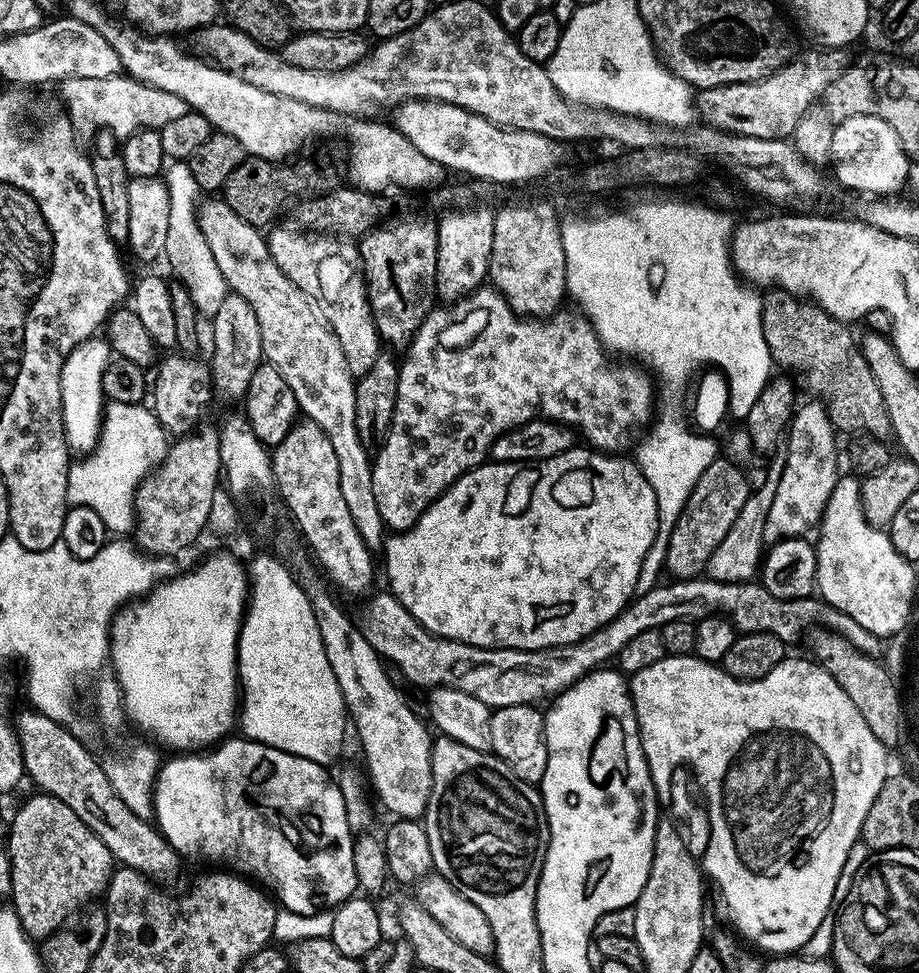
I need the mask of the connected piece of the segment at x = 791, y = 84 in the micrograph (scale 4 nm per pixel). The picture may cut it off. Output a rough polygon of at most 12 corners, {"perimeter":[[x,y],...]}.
{"perimeter":[[847,47],[699,89],[705,125],[788,140],[847,70]]}

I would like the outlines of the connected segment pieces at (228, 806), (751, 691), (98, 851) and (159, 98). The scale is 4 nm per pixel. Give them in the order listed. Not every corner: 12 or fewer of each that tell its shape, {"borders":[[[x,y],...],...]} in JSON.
{"borders":[[[257,740],[165,759],[154,823],[314,915],[357,891],[329,769]],[[811,658],[631,673],[653,781],[708,803],[703,875],[796,954],[890,775]],[[66,802],[13,814],[11,907],[43,942],[114,871],[106,842]],[[127,74],[58,88],[72,127],[123,138],[190,110]]]}

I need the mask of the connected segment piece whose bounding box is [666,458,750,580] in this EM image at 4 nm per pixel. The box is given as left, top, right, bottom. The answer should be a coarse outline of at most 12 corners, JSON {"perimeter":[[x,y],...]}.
{"perimeter":[[717,458],[702,470],[666,550],[675,579],[707,569],[738,510],[747,471]]}

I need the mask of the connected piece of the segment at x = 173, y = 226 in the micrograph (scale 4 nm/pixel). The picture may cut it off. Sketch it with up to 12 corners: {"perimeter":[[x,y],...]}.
{"perimeter":[[187,161],[162,172],[170,198],[165,259],[197,313],[218,312],[228,287],[196,220]]}

